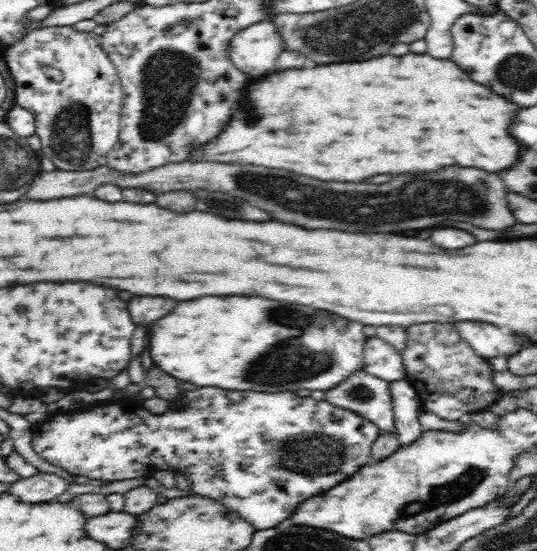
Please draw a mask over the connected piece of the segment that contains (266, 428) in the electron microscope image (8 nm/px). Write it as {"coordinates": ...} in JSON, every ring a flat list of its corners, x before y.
{"coordinates":[[198,388,196,392,188,394,188,402,190,402,190,410,184,410,184,396,182,396,182,402,178,400,176,404,172,404,172,410,169,409,163,415,155,415,154,412,147,411,143,407,143,403,137,402,135,398,119,398,118,400,110,398,108,402,94,403,91,407,82,408,81,411,77,412,58,411,46,421,42,421,33,427,31,443,36,454,46,460,46,463,63,468,70,475,80,474,80,476,88,476,88,478,105,480,108,483,116,482,116,480,140,478,140,476,152,476,156,470,160,469,166,469,170,472,172,469,178,469,178,471,188,475,190,488,196,494,208,498,212,497,212,499,221,502,226,508,237,512,238,516,247,520,255,529,260,530,260,528,276,526,278,522,290,518,294,514,294,510,300,506,300,502,330,490,332,486,340,484,344,478,352,476,352,472,356,472,362,465,369,463,371,461,371,444,381,432,375,424,353,412,336,408,324,400,318,401,311,397,298,397,290,392,264,394,264,392,226,392,226,390,220,390,220,388]]}

